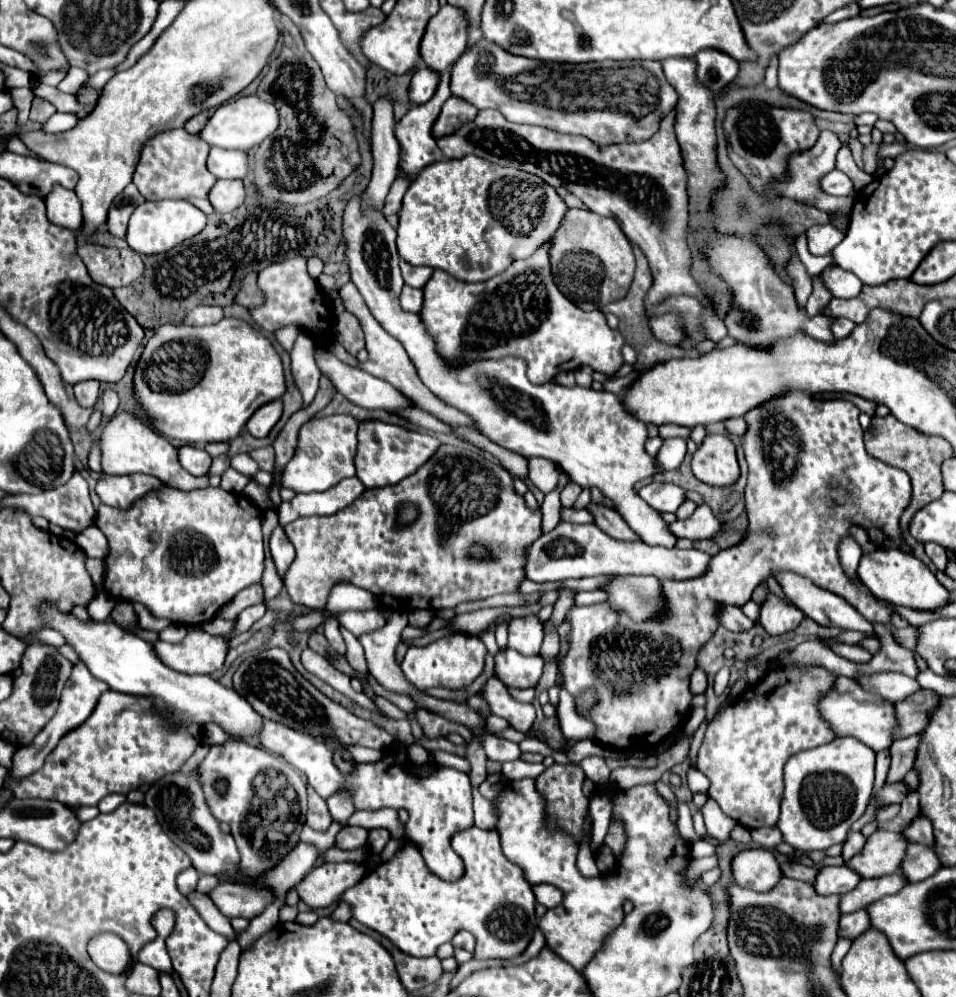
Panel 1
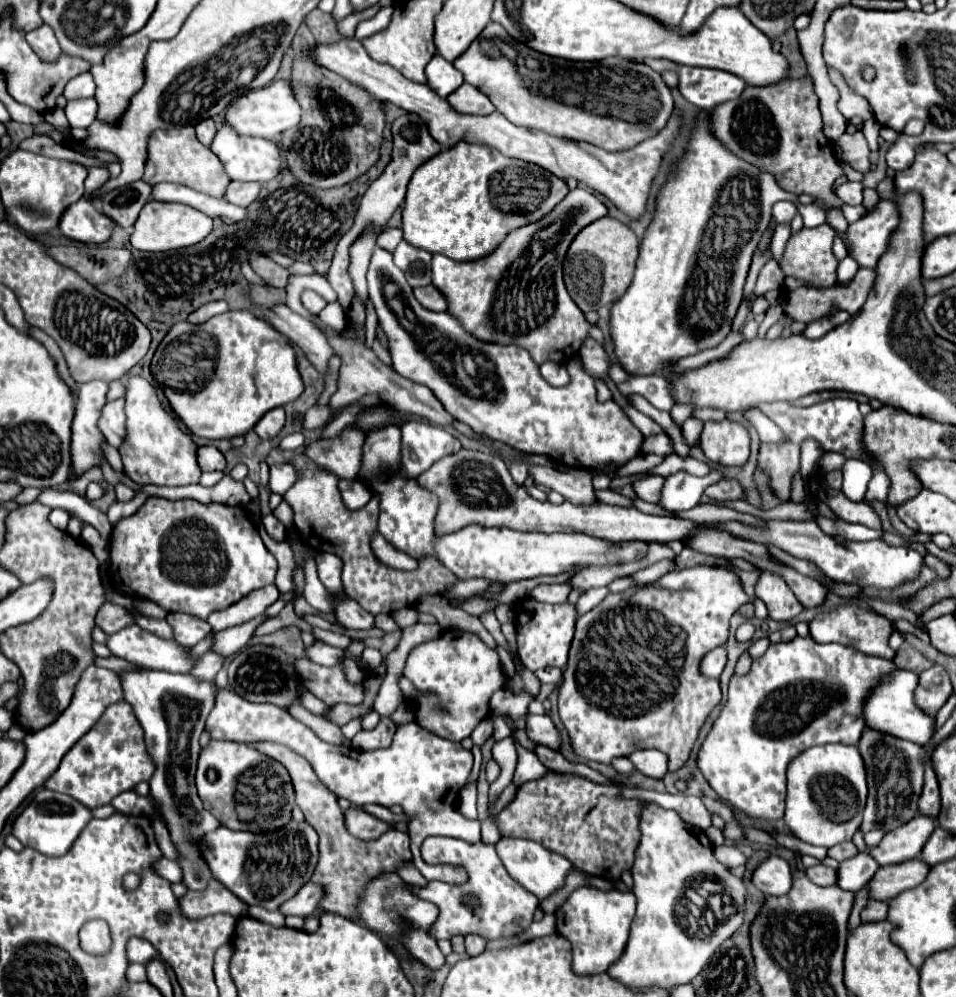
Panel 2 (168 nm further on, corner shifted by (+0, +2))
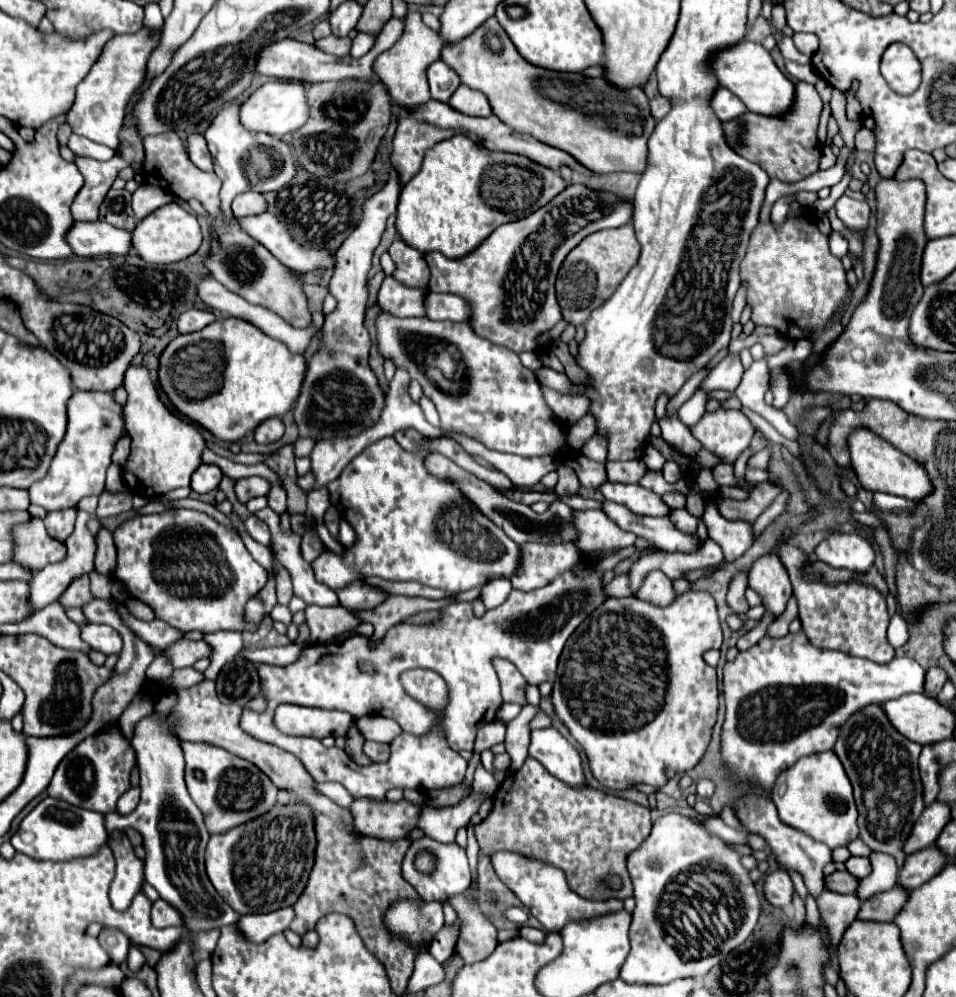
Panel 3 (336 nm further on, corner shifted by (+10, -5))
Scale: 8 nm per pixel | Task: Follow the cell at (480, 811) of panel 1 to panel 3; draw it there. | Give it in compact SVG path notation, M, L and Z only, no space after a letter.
M471 884L465 892L441 902L451 904L457 912L457 918L461 920L455 952L463 958L465 964L485 960L497 946L497 928L481 912L477 891L477 884Z

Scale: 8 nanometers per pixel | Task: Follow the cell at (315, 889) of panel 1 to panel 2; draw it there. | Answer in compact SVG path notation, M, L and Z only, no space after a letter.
M309 881L307 885L301 887L301 891L299 891L295 897L291 897L287 903L279 905L279 911L281 911L285 917L287 917L287 915L309 917L309 915L313 915L313 911L315 911L315 907L319 905L321 897L323 897L323 889L321 889L319 885L315 885L315 883Z

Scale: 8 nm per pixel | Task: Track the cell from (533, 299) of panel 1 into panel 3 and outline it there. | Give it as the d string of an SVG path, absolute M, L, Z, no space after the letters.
M569 184L561 194L557 194L557 198L553 198L553 202L549 202L549 206L543 206L543 210L533 212L529 218L499 226L477 250L473 250L473 254L469 254L469 258L449 260L437 252L425 254L425 260L431 268L429 290L461 296L471 306L469 324L477 336L505 346L515 354L541 352L545 348L539 340L541 334L549 332L559 320L563 320L555 298L555 276L563 258L585 236L603 228L619 228L627 224L631 220L631 210L631 204L609 192L595 192L581 184Z

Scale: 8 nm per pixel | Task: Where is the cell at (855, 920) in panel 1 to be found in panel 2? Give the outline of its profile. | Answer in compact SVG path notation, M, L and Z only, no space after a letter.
M869 899L865 909L861 911L861 921L883 921L887 919L887 901L877 901L877 899Z

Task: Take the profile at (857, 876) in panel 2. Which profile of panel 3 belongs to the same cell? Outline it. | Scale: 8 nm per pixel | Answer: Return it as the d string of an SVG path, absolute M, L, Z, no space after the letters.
M851 856L847 862L845 862L845 868L849 874L853 874L857 880L865 878L871 874L871 864L869 864L869 858L857 858L857 856Z

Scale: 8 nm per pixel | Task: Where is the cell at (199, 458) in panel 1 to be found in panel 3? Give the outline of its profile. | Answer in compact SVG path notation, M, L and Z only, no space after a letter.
M201 464L193 478L191 478L191 488L199 494L205 494L205 492L211 492L219 486L219 480L221 480L223 472L217 464Z

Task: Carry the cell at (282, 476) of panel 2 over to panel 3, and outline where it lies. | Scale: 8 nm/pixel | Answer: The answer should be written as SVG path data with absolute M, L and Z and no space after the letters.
M251 476L251 478L241 478L237 480L235 484L235 492L237 492L237 498L245 504L249 502L251 498L255 496L265 496L269 494L271 490L271 484L267 480L261 480L261 476Z

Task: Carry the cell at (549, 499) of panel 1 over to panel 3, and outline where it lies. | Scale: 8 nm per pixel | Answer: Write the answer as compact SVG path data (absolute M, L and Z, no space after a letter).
M648 445L644 449L644 452L645 453L643 456L643 460L647 465L648 469L654 471L661 470L664 463L666 462L666 459L663 457L660 451L654 448L653 446Z

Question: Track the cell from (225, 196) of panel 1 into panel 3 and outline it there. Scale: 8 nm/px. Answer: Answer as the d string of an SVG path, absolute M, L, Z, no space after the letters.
M249 190L249 192L237 194L237 198L233 200L233 214L235 214L235 218L261 214L261 212L265 212L265 206L267 206L267 202L265 202L263 194Z

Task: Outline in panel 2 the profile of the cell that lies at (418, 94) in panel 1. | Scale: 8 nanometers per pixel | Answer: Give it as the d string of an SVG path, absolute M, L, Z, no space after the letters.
M435 55L429 61L425 73L427 73L427 85L441 97L451 95L463 83L463 73L457 71L453 63L445 61L441 55Z

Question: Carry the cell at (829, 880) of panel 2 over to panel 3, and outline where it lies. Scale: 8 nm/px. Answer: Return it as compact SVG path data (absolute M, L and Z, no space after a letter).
M833 872L825 878L825 890L839 892L839 894L855 894L857 890L857 878L853 878L849 872Z

